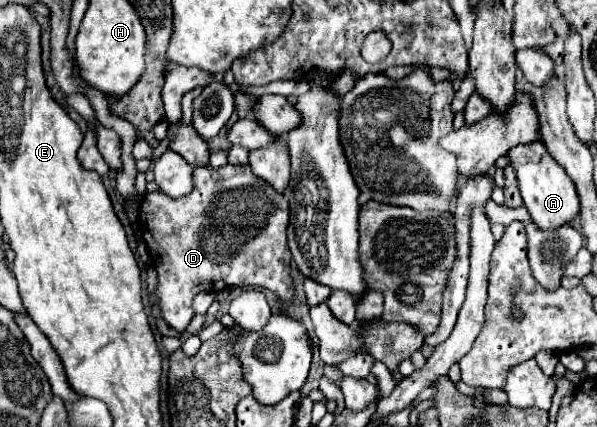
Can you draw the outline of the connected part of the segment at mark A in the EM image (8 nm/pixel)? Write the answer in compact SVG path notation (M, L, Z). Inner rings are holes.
M535 142L535 144L515 146L513 150L509 150L507 158L509 158L509 164L515 168L525 208L529 210L533 222L541 230L551 230L561 224L567 224L579 214L579 198L577 198L573 180L565 174L565 168L551 158L551 154L543 144Z

